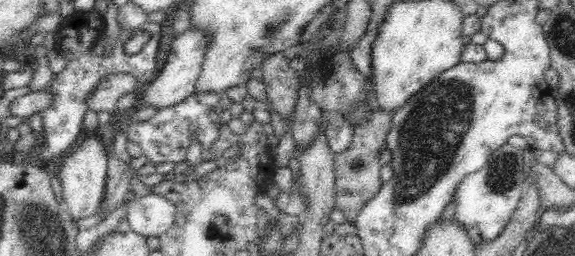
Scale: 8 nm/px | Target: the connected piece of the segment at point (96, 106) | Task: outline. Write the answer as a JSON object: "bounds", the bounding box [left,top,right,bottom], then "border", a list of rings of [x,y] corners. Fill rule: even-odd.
{"bounds":[86,73,140,113],"border":[[[113,73],[104,76],[96,84],[96,88],[90,90],[88,98],[86,98],[86,105],[94,112],[108,111],[109,113],[116,110],[116,101],[124,92],[132,92],[132,90],[140,91],[136,80],[132,76],[123,73]]]}

